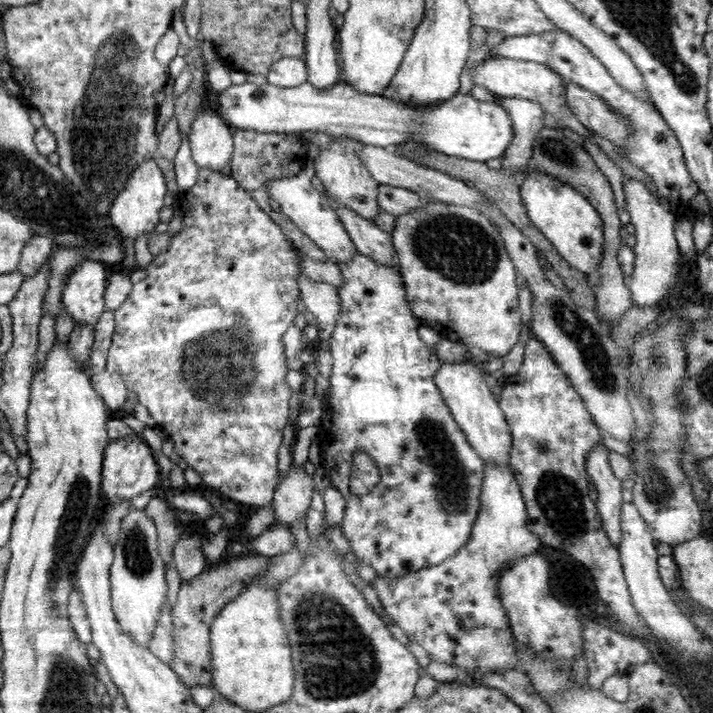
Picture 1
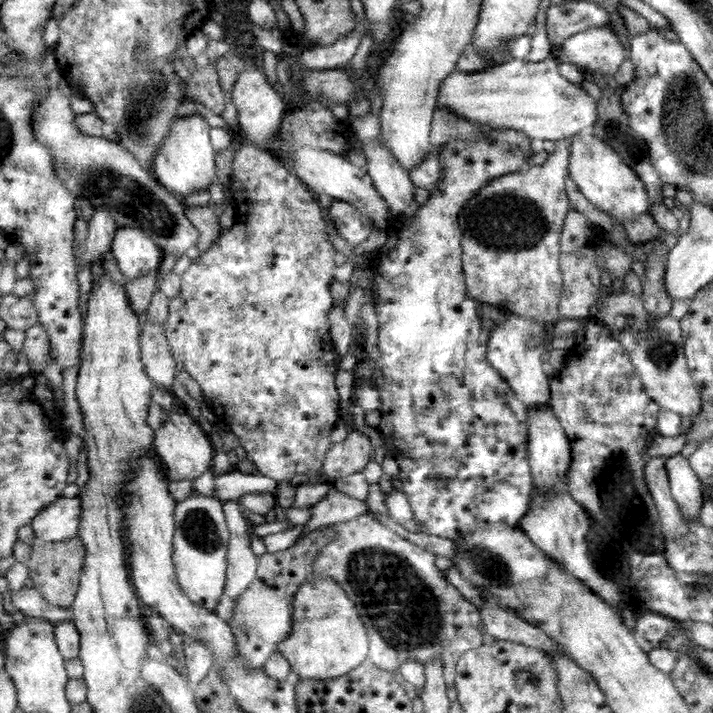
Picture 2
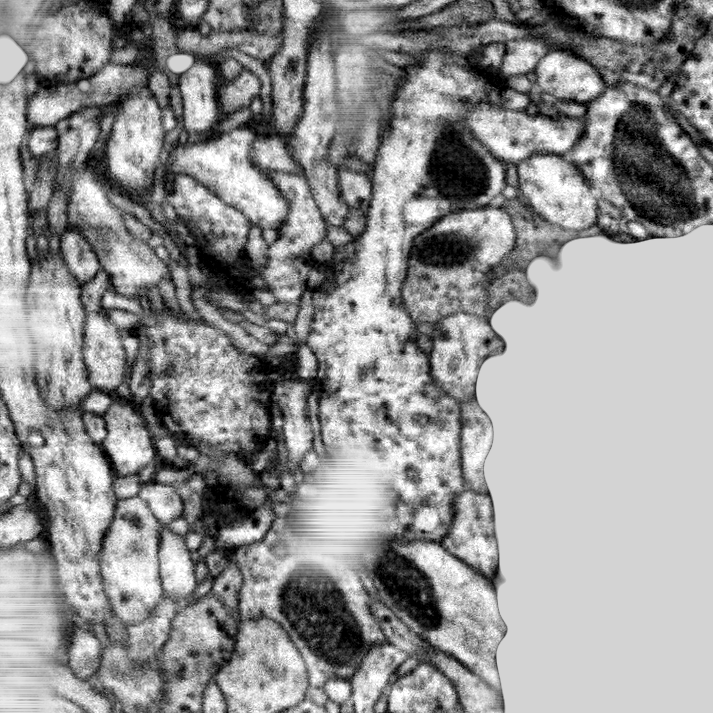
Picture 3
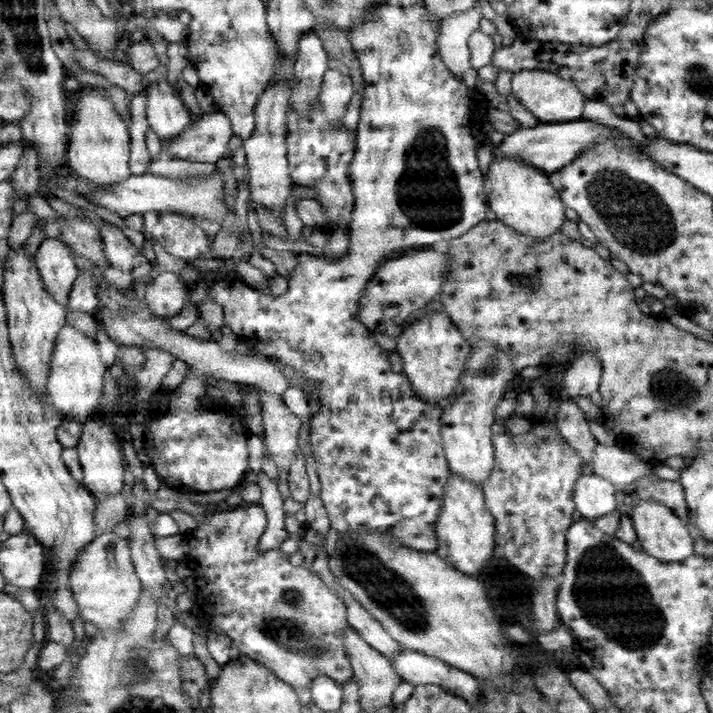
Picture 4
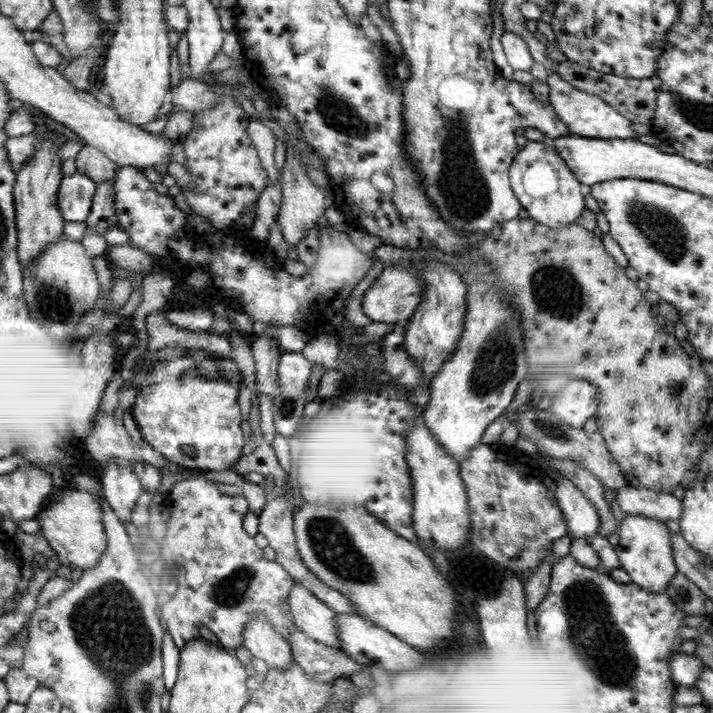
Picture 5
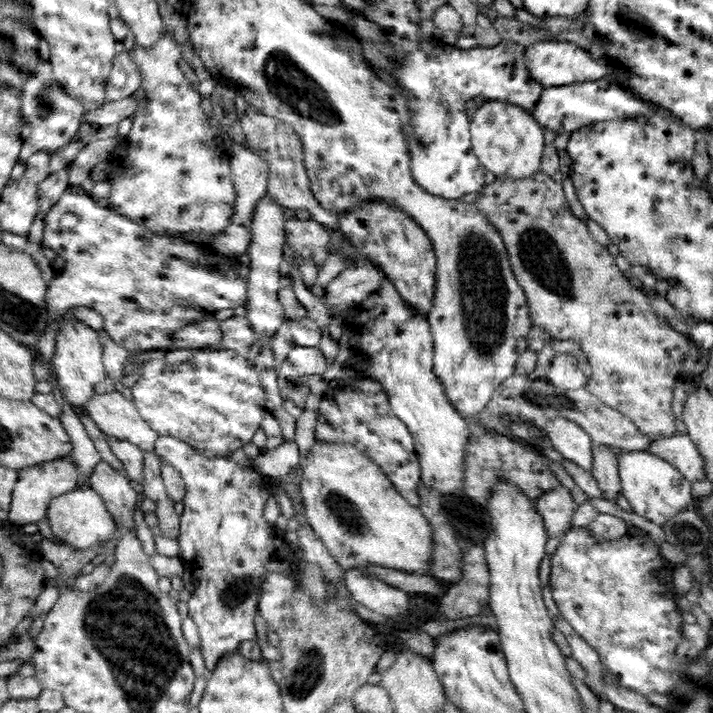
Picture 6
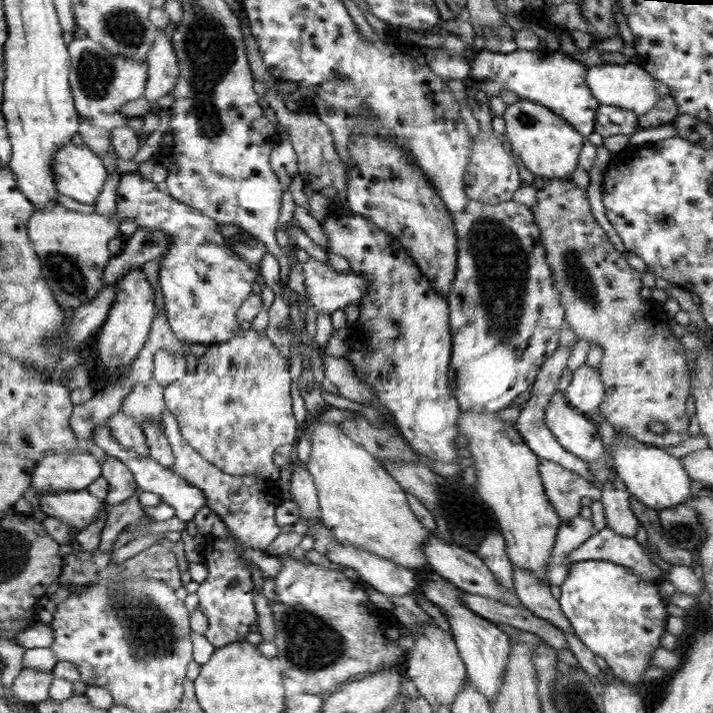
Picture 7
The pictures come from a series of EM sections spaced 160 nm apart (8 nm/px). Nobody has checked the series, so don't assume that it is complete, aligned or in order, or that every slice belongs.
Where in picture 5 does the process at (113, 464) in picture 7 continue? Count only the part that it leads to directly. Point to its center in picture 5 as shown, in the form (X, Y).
(105, 650)

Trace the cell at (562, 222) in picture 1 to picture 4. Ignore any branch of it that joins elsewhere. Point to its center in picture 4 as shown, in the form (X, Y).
(520, 195)

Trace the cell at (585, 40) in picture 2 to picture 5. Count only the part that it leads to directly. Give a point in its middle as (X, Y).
(585, 116)

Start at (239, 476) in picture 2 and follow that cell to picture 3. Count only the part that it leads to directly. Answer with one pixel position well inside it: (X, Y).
(167, 503)

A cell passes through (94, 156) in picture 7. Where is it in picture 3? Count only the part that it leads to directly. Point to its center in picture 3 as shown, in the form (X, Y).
(80, 255)

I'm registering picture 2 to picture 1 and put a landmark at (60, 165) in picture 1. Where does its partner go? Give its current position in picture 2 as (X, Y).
(105, 145)

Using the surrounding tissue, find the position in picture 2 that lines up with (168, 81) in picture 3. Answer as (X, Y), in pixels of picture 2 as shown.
(217, 68)

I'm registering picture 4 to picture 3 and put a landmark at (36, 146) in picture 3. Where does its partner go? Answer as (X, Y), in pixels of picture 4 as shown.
(0, 195)

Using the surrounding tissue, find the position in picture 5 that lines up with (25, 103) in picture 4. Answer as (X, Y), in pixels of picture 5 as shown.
(77, 57)

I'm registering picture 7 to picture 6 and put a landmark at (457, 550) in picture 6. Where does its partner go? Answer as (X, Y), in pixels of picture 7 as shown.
(477, 560)

